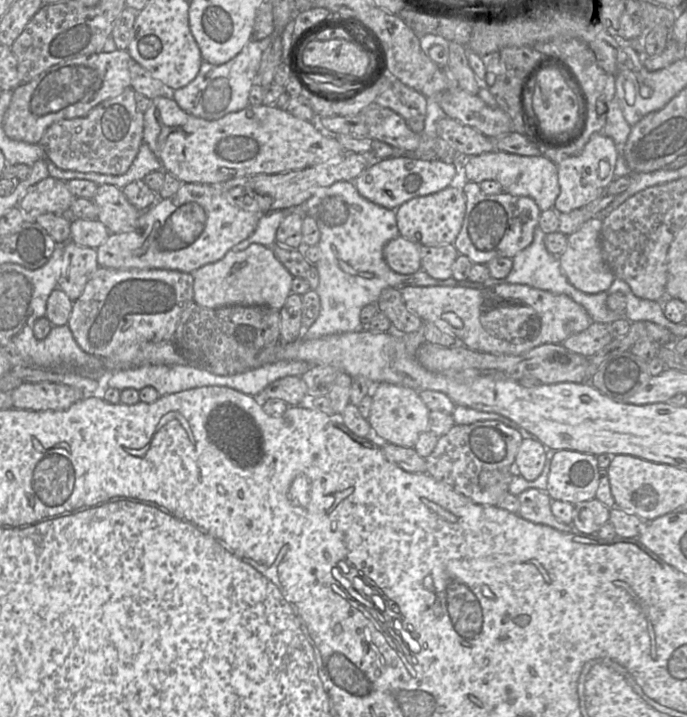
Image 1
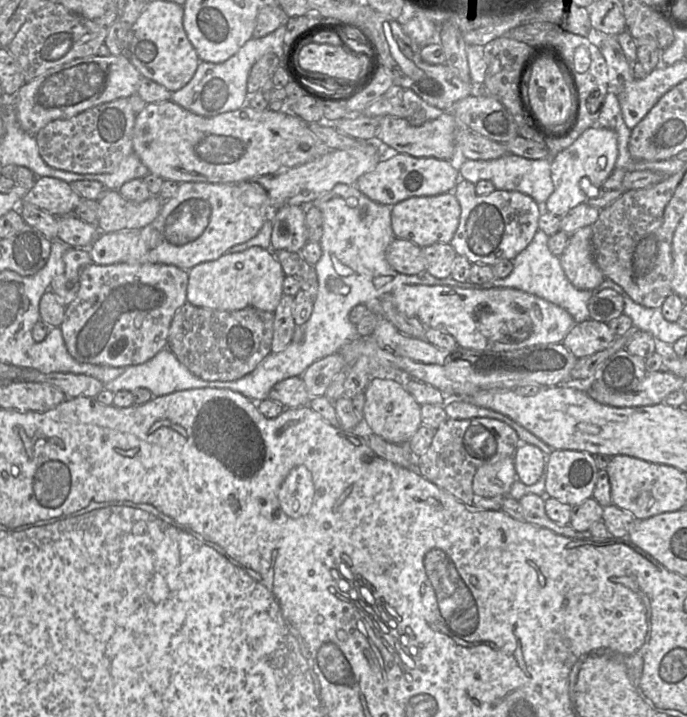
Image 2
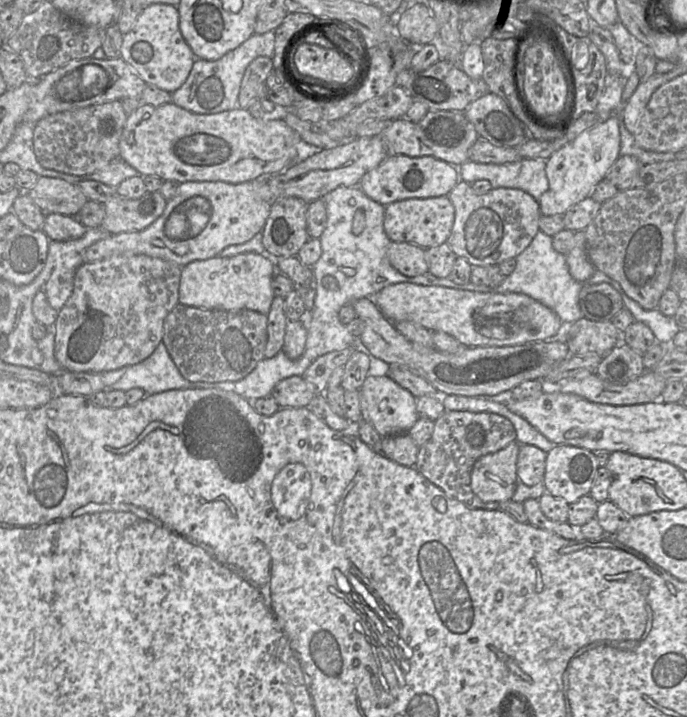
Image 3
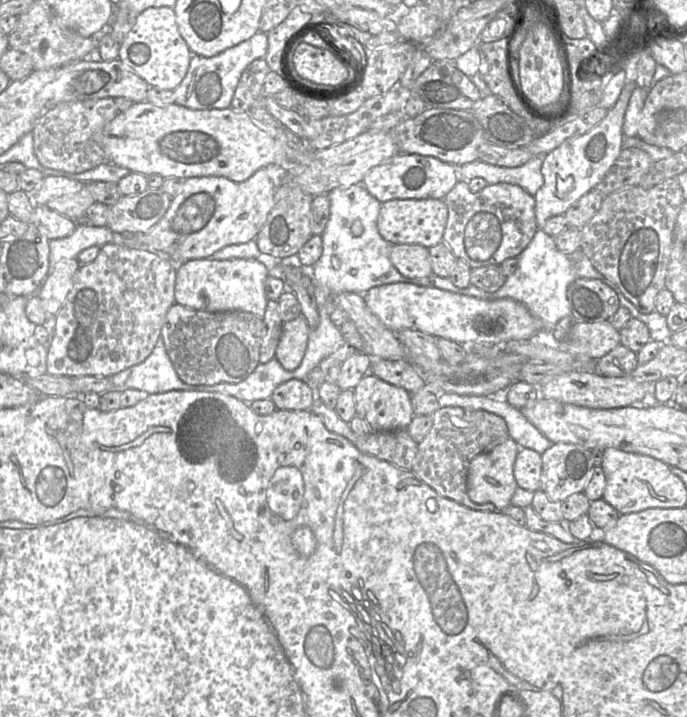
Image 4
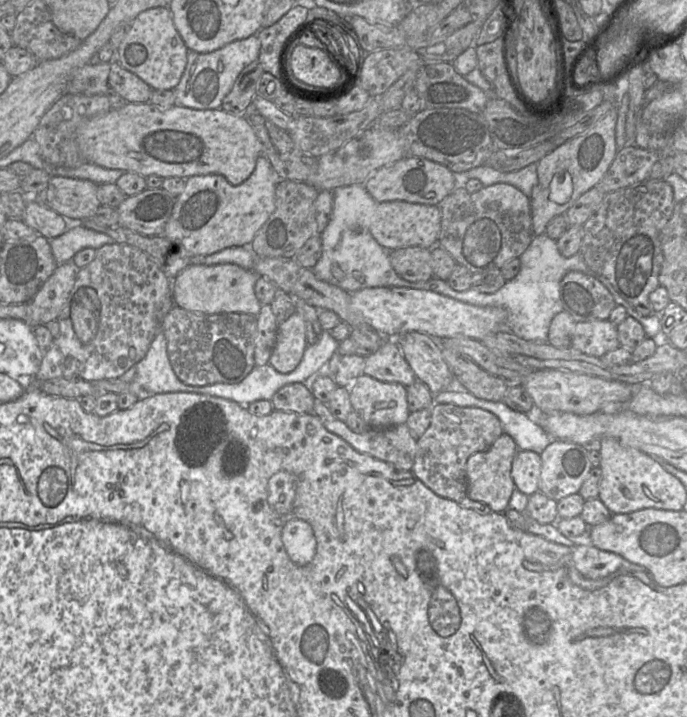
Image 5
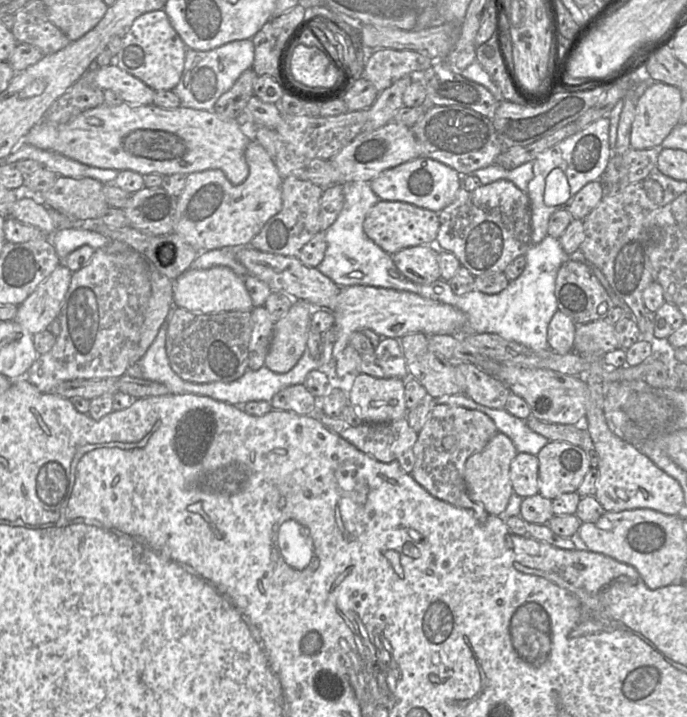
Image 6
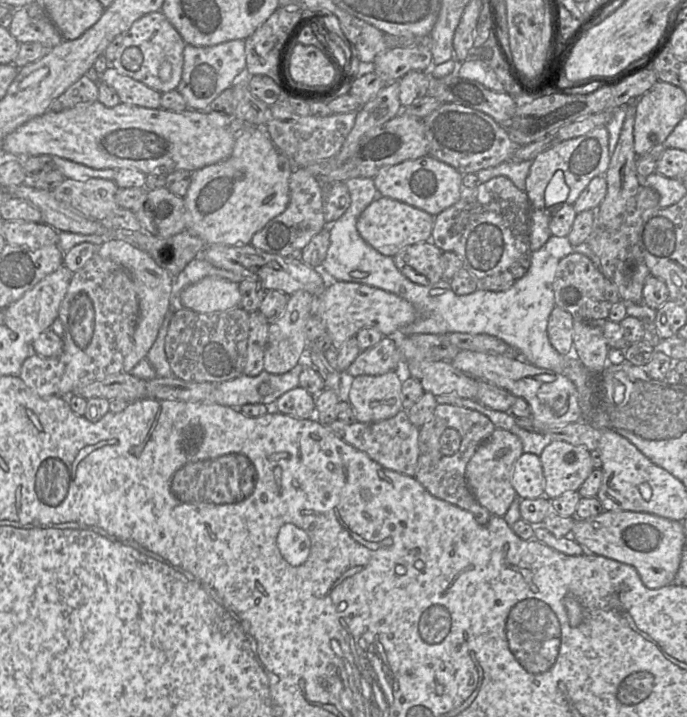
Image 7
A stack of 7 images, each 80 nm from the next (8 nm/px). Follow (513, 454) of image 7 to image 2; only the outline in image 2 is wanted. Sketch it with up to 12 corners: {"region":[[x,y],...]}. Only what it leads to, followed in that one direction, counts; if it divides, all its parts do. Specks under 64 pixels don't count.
{"region":[[514,457],[479,467],[472,488],[482,497],[507,496]]}

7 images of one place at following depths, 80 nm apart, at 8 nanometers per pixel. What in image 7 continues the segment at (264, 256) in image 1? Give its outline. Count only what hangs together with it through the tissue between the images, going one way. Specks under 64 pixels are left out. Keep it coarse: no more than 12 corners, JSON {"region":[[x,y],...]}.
{"region":[[207,276],[185,287],[179,306],[199,313],[239,307],[239,284]]}

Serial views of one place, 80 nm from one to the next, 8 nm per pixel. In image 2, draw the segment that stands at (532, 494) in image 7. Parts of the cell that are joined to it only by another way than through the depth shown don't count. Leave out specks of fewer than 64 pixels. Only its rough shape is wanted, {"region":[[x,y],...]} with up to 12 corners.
{"region":[[521,443],[513,457],[517,479],[535,484],[545,471],[545,453]]}

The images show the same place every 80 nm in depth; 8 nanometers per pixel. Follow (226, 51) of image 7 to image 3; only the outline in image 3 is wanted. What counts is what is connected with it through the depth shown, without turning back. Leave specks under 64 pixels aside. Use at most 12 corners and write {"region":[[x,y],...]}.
{"region":[[274,31],[218,60],[195,59],[172,103],[196,114],[238,108],[246,68],[272,59]]}

